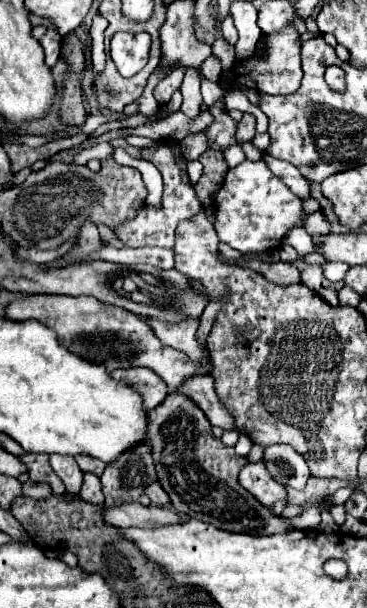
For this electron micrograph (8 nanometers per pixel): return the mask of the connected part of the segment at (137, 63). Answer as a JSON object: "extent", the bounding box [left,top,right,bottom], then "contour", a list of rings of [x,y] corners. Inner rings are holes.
{"extent":[111,32,151,76],"contour":[[[117,32],[111,38],[111,56],[115,58],[115,66],[121,72],[121,76],[133,76],[149,62],[149,50],[151,50],[151,36],[141,34],[129,34],[129,32]]]}

